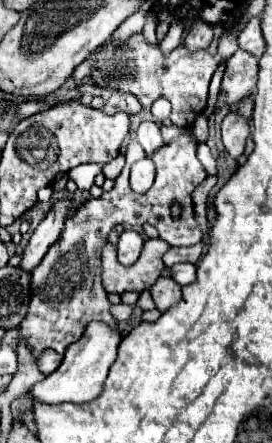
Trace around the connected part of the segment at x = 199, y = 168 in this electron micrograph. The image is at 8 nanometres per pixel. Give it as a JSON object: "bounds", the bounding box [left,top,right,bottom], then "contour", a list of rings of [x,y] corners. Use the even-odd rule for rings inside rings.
{"bounds":[18,130,208,356],"contour":[[[190,130],[178,140],[162,146],[152,154],[152,162],[156,164],[156,180],[146,194],[136,194],[130,188],[128,176],[132,162],[146,156],[138,140],[132,138],[126,146],[126,166],[122,174],[116,178],[114,188],[110,192],[102,192],[100,198],[90,198],[84,204],[78,204],[76,212],[66,218],[62,234],[54,246],[46,252],[42,262],[32,270],[30,278],[30,306],[26,318],[18,326],[18,342],[26,342],[34,356],[40,356],[46,348],[54,348],[56,352],[64,352],[72,342],[82,338],[88,322],[106,320],[114,324],[116,320],[110,314],[110,302],[106,290],[102,290],[102,246],[108,242],[108,234],[118,224],[156,226],[160,238],[170,246],[192,246],[202,240],[202,230],[196,222],[192,192],[196,186],[208,176],[204,166],[196,156],[196,138]],[[170,204],[182,204],[180,220],[170,218]]]}

